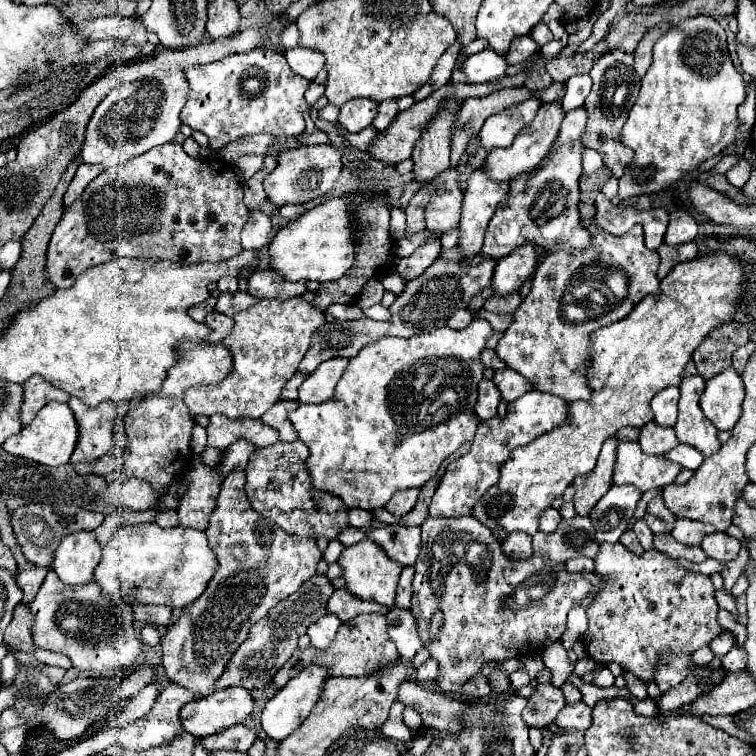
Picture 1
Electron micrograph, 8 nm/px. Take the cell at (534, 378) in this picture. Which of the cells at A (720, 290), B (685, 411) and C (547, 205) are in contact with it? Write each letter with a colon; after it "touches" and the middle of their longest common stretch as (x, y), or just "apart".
A: touches (601, 328)
B: apart
C: touches (572, 248)

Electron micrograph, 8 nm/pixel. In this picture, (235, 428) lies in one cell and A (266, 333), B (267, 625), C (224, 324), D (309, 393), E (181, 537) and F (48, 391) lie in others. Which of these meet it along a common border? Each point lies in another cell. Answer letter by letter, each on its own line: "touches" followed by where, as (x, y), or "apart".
A: touches (234, 418)
B: apart
C: apart
D: apart
E: apart
F: apart

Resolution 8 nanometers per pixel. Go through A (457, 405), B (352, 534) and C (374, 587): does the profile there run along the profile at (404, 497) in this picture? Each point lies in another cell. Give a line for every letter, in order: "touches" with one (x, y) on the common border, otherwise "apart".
A: touches (398, 491)
B: apart
C: apart

